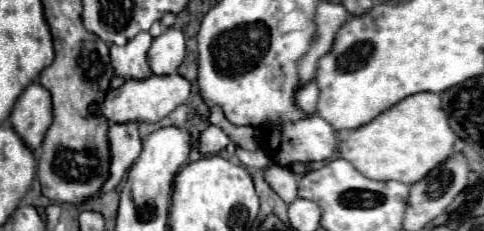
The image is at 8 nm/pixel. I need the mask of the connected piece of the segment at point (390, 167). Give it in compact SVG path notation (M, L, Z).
M418 92L418 94L406 96L392 108L384 110L368 124L364 124L356 130L350 130L348 138L338 144L338 152L340 152L340 158L346 158L350 164L354 164L354 168L360 174L364 174L370 180L398 180L404 184L414 184L414 182L422 180L422 176L426 176L426 172L430 172L430 168L436 168L442 160L446 160L446 156L452 156L454 140L456 140L456 136L448 124L446 112L442 110L440 94Z

